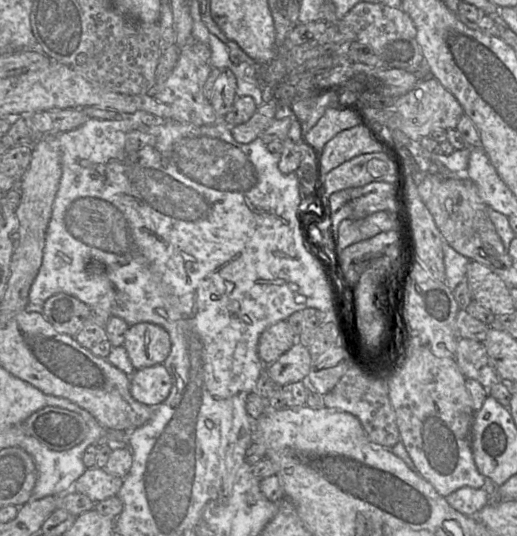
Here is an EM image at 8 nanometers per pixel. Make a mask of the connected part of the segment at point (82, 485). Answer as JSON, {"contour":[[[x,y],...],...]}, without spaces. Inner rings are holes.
{"contour":[[[86,468],[71,490],[87,495],[95,503],[118,494],[124,478],[109,473],[104,468]]]}

